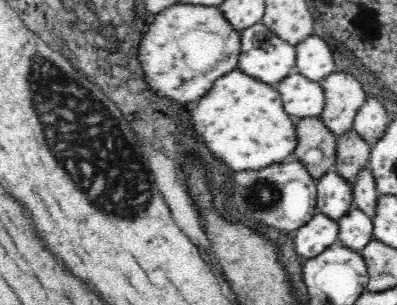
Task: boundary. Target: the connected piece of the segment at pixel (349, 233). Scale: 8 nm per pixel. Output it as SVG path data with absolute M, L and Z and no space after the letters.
M354 207L344 217L338 219L340 224L339 243L352 249L354 252L362 252L370 241L373 241L374 222L368 214Z

